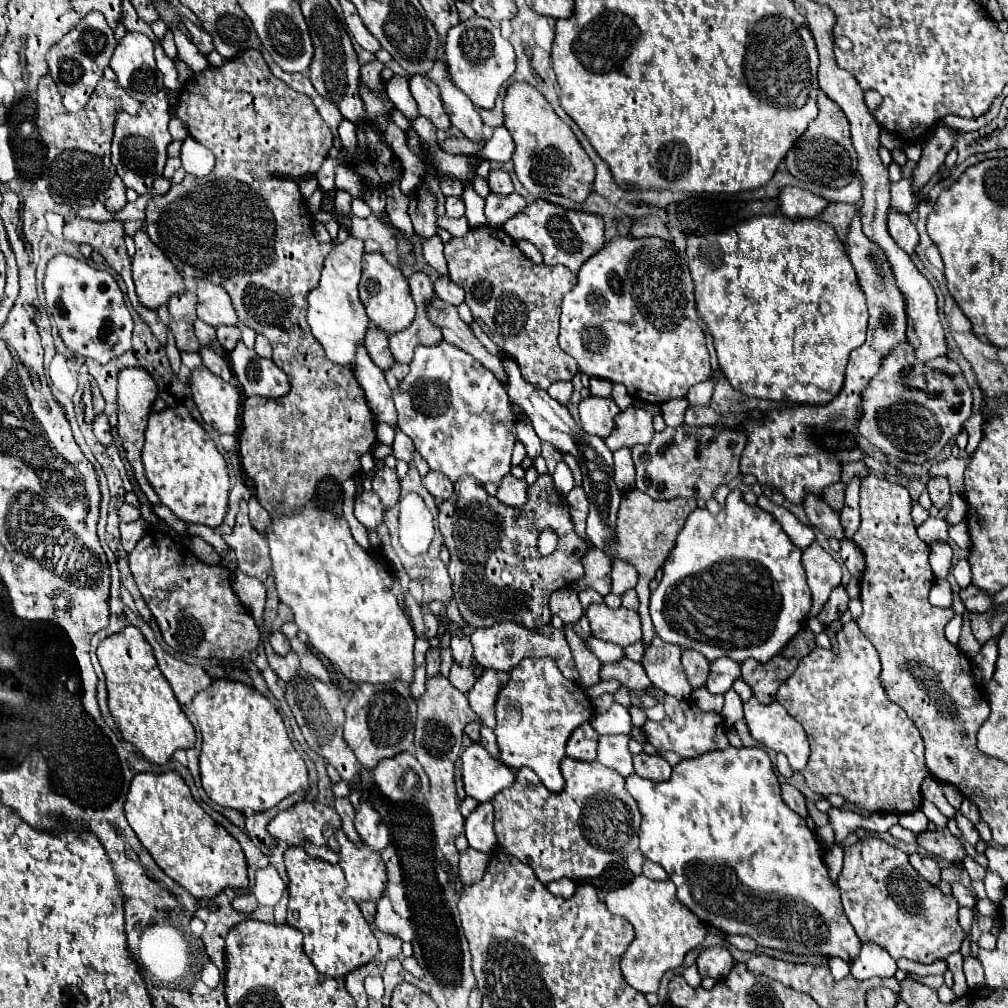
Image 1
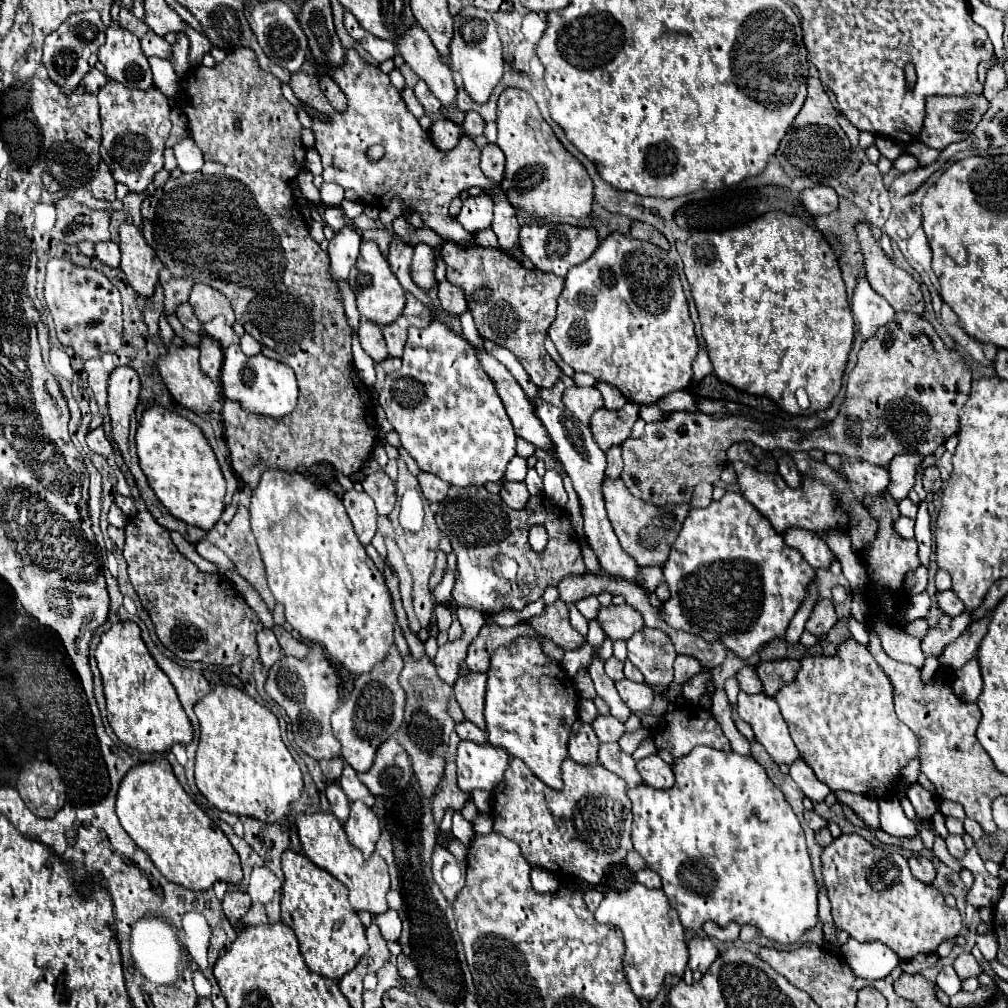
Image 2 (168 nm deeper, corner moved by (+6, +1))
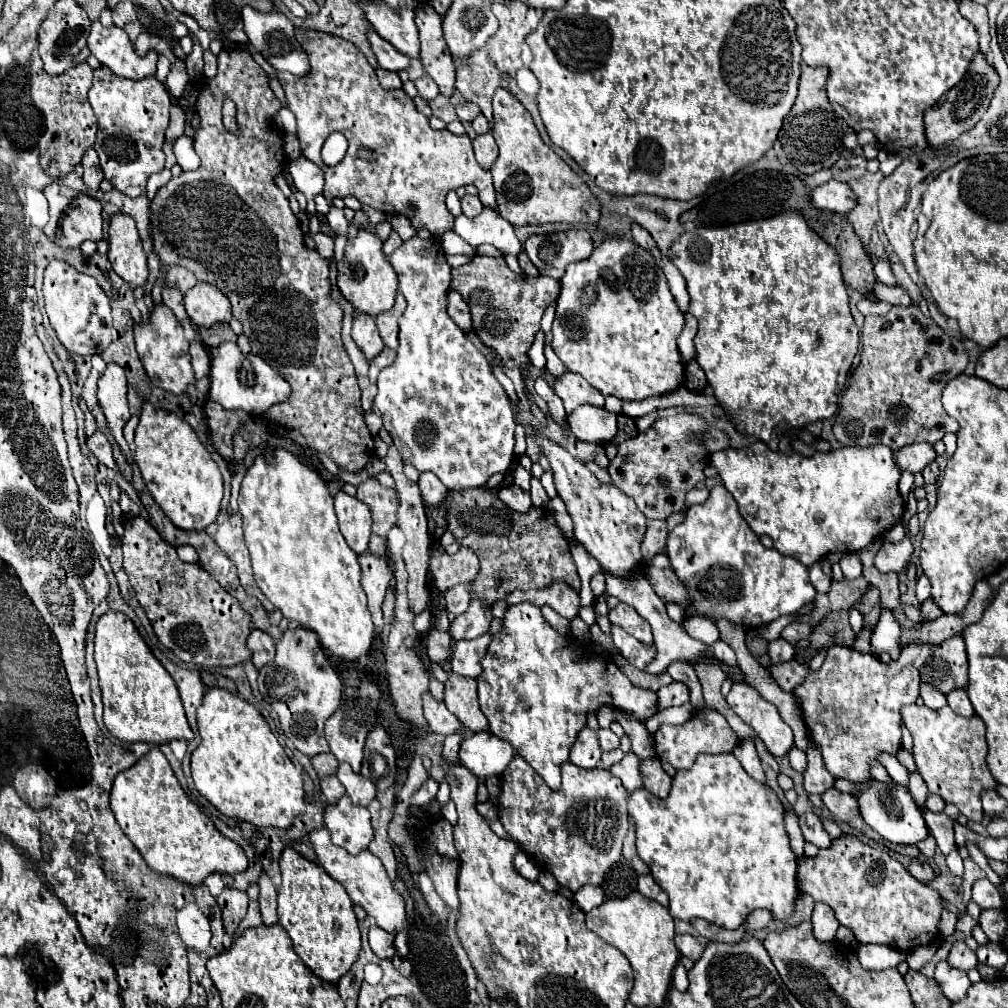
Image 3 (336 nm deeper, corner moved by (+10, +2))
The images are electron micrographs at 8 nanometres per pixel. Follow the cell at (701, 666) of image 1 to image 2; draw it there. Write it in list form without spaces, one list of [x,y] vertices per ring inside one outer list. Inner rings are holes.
[[[678,656],[674,662],[674,682],[684,684],[686,680],[690,680],[692,676],[696,676],[700,672],[700,662],[696,658],[690,656]]]

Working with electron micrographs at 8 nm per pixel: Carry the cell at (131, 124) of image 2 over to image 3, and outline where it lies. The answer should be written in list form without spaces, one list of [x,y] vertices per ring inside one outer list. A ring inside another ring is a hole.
[[[106,67],[94,69],[88,101],[98,117],[98,137],[94,149],[100,157],[104,177],[128,197],[140,197],[146,193],[146,181],[152,173],[164,169],[164,131],[168,127],[168,111],[172,97],[164,83],[156,77],[144,77],[140,81],[114,75]]]

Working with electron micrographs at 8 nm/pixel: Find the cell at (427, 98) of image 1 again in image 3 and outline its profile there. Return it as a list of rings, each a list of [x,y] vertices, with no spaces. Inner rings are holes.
[[[428,75],[416,79],[414,85],[416,85],[416,89],[418,89],[418,95],[424,97],[426,101],[432,101],[432,99],[438,95],[438,87],[436,87],[436,83],[434,83]]]

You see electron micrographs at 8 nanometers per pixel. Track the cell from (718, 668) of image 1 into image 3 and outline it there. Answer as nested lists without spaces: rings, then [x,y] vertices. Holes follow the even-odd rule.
[[[670,683],[666,687],[662,687],[658,691],[658,707],[666,709],[666,707],[678,707],[684,705],[688,701],[688,687],[682,683]]]

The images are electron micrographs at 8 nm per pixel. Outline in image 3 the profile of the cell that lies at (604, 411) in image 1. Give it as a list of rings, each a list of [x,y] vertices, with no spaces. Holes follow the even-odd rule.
[[[566,371],[562,377],[556,377],[554,391],[564,401],[564,407],[568,413],[574,411],[576,407],[584,405],[584,403],[594,405],[594,407],[604,405],[602,393],[598,393],[584,377],[580,377],[572,371]]]

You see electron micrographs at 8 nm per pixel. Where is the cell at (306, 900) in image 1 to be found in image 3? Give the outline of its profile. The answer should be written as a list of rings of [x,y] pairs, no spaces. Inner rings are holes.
[[[286,847],[282,851],[280,875],[282,875],[282,885],[278,889],[278,917],[280,917],[280,925],[288,931],[298,957],[320,979],[336,983],[352,967],[352,963],[358,959],[358,953],[360,953],[358,919],[356,919],[356,915],[352,911],[352,901],[346,895],[346,889],[338,881],[334,881],[318,863],[304,859],[292,847]]]

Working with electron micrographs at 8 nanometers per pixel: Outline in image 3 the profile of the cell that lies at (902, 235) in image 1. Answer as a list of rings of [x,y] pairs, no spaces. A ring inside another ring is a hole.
[[[878,259],[878,261],[876,261],[874,271],[876,271],[876,275],[878,275],[878,281],[882,281],[884,285],[890,285],[890,287],[898,285],[898,283],[896,283],[896,279],[894,279],[894,275],[892,275],[890,263],[888,263],[886,259]]]

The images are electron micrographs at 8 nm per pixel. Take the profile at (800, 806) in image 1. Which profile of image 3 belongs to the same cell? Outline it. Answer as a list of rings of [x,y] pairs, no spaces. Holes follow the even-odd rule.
[[[804,813],[804,815],[800,815],[800,827],[802,827],[804,839],[806,839],[808,843],[814,843],[818,849],[828,849],[828,847],[832,845],[832,839],[830,839],[830,835],[824,831],[818,815],[814,815],[814,813]]]

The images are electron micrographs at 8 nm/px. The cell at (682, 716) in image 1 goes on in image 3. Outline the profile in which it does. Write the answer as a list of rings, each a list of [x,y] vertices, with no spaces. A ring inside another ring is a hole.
[[[700,709],[694,713],[692,719],[688,719],[682,725],[660,725],[654,733],[654,749],[662,761],[668,761],[674,769],[690,769],[694,765],[696,755],[700,753],[730,753],[734,747],[738,747],[740,739],[736,731],[726,723],[726,719],[712,711],[712,709]]]

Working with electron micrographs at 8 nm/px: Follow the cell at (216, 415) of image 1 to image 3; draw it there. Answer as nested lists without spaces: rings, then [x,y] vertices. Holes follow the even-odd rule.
[[[154,305],[150,311],[148,323],[134,325],[134,341],[136,351],[140,355],[140,361],[150,377],[150,381],[170,393],[186,393],[190,385],[194,385],[194,371],[190,365],[190,353],[188,353],[188,341],[184,337],[184,329],[180,321],[166,309],[166,305]]]

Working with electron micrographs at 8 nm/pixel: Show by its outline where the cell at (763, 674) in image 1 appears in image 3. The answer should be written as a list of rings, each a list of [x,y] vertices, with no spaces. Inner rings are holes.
[[[792,659],[782,665],[772,665],[770,675],[784,691],[794,691],[806,677],[806,665]]]

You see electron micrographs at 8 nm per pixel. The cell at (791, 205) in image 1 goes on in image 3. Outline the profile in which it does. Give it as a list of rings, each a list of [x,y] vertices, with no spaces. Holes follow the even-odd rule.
[[[828,181],[812,191],[812,203],[818,209],[828,209],[840,215],[846,215],[856,205],[856,195],[848,183],[842,181]]]

